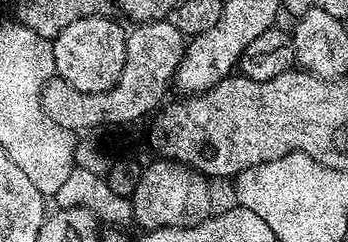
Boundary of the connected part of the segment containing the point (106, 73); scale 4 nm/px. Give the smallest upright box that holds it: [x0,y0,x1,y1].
[52,16,127,92]

